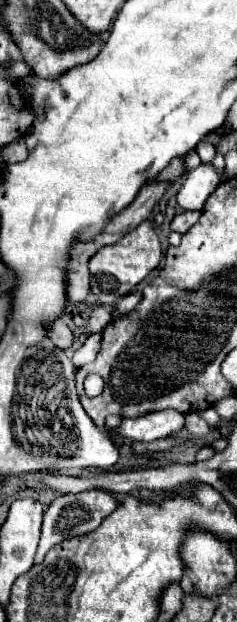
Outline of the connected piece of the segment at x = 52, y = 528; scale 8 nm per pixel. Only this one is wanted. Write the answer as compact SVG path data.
M88 490L88 492L80 492L80 494L64 494L64 496L58 496L46 510L44 514L44 524L42 524L42 538L40 538L40 544L38 544L38 550L36 550L36 558L34 558L34 564L40 564L46 556L46 552L72 538L72 536L80 536L80 534L88 534L92 530L96 530L100 526L100 522L112 514L116 508L118 508L118 498L104 492L104 490Z

